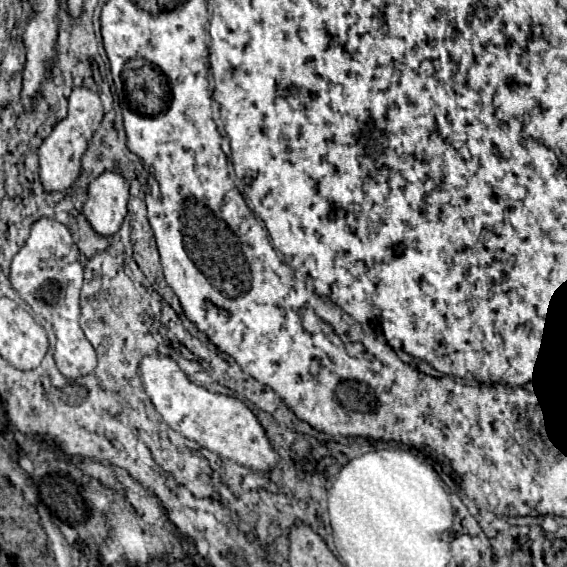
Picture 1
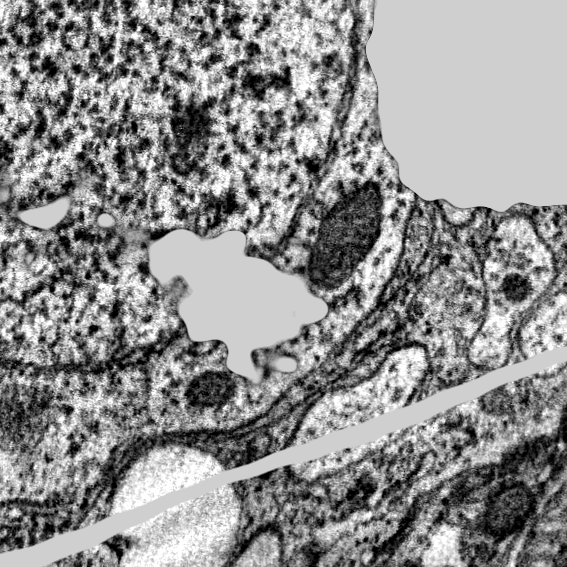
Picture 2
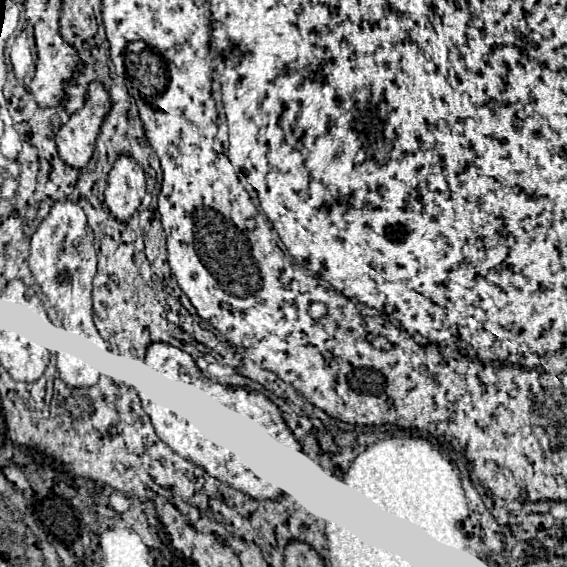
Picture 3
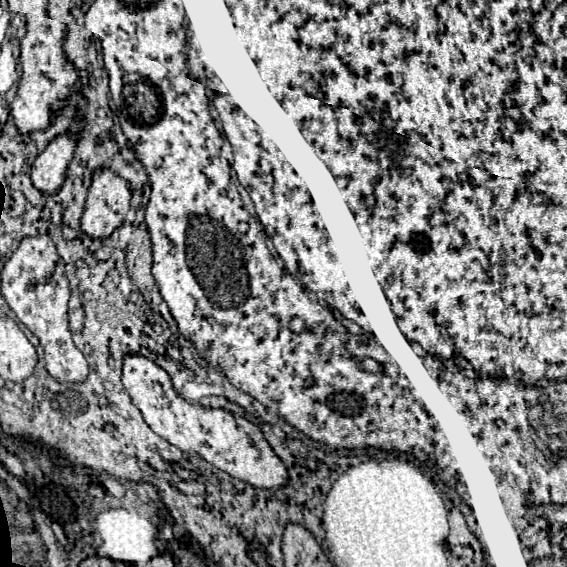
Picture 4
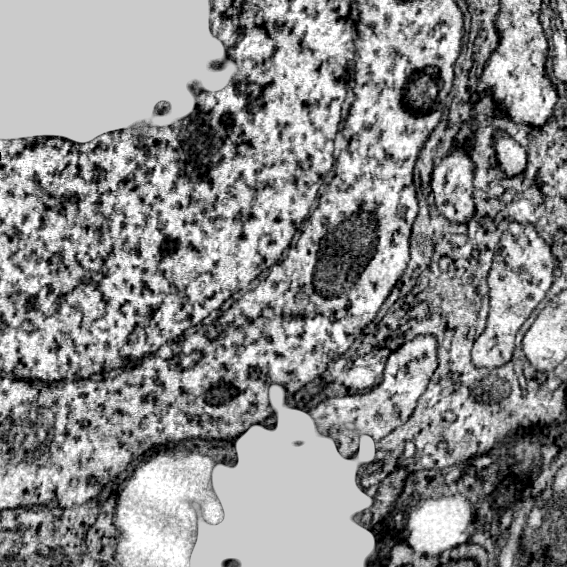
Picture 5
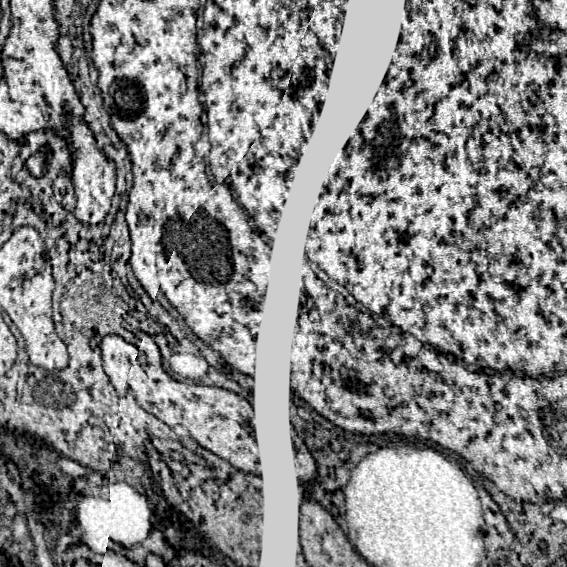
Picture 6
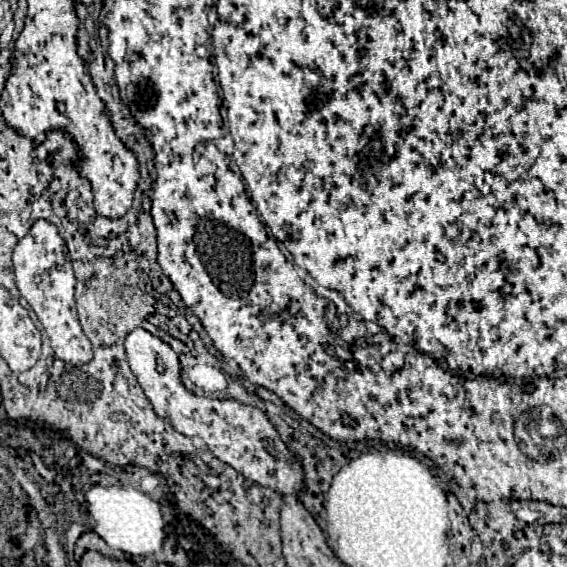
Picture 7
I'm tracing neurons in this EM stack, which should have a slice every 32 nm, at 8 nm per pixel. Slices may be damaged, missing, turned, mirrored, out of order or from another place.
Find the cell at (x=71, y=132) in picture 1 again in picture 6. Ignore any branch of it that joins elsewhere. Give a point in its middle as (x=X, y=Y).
(x=37, y=164)

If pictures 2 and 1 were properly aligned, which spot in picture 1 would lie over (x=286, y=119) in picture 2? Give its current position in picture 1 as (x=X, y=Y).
(x=276, y=130)

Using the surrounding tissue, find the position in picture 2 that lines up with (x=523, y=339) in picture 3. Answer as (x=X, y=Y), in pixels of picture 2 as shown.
(x=40, y=350)

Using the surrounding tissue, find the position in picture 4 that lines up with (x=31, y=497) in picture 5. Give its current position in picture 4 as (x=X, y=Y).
(x=555, y=494)

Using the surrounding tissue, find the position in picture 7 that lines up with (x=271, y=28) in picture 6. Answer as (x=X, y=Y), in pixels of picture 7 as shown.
(x=292, y=23)

